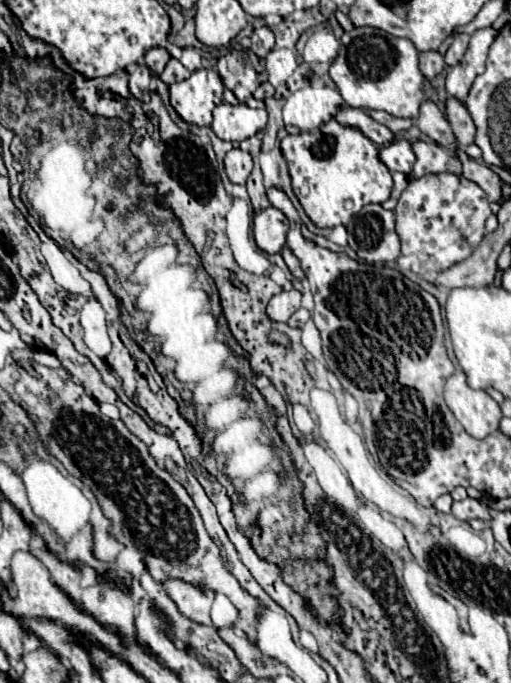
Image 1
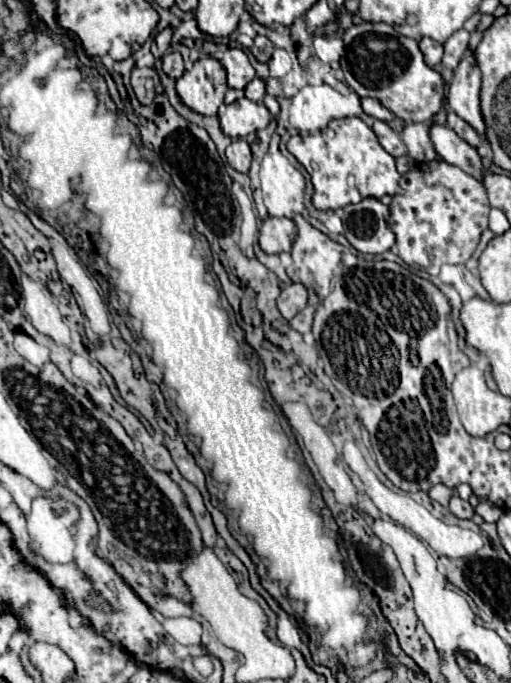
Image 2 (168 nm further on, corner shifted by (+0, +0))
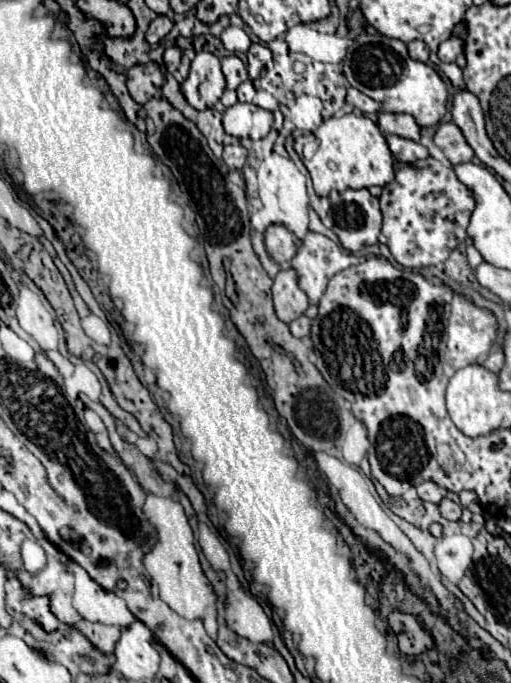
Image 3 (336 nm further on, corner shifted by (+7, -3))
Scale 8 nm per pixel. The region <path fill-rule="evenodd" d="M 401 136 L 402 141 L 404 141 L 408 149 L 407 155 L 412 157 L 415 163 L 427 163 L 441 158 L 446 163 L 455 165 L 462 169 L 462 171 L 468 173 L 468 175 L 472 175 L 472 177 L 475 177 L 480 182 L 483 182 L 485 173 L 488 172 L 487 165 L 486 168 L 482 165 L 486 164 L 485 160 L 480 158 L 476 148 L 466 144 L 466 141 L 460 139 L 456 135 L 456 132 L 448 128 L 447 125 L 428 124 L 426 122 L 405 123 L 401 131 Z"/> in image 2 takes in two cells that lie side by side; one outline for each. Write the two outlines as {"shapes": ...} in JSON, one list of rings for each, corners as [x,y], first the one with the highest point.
{"shapes":[[[[426,122],[405,123],[401,131],[402,141],[408,149],[407,155],[415,163],[427,163],[439,158],[430,140],[430,127],[431,124]]],[[[431,124],[429,135],[439,158],[483,182],[488,167],[486,165],[484,168],[482,165],[486,164],[485,160],[480,158],[476,148],[466,144],[466,141],[460,139],[447,125]]]]}

